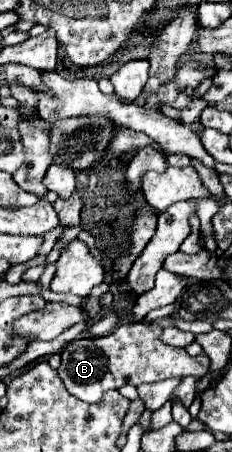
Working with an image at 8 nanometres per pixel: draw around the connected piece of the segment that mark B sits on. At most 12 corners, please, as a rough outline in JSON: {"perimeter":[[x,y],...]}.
{"perimeter":[[158,322],[72,340],[58,376],[90,404],[124,384],[202,378]]}

